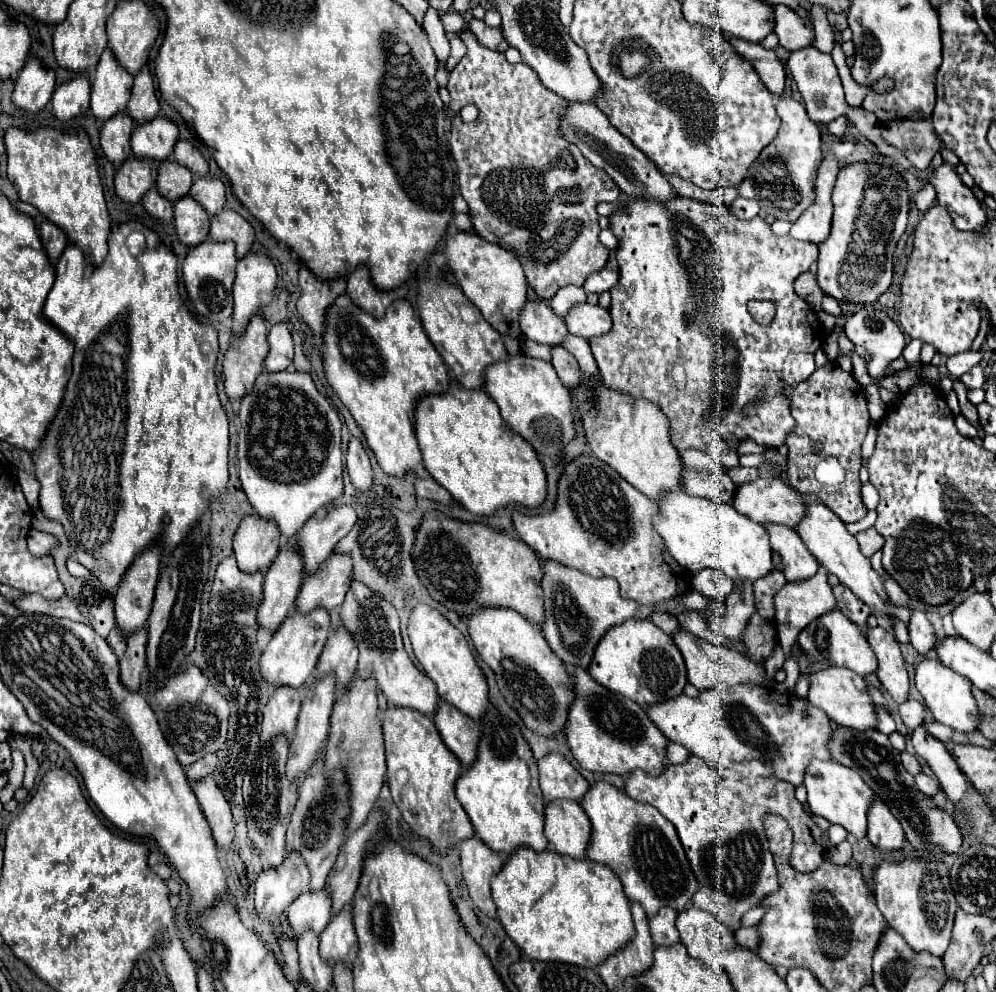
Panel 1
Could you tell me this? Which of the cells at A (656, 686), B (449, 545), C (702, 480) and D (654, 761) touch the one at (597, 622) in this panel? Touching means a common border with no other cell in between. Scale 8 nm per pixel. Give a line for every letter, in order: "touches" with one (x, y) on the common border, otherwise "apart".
A: touches (601, 639)
B: touches (543, 593)
C: apart
D: touches (580, 667)

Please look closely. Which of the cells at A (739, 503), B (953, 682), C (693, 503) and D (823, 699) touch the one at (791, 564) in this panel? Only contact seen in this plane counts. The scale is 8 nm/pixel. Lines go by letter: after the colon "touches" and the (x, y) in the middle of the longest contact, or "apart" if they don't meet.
A: touches (781, 525)
B: apart
C: touches (768, 538)
D: apart

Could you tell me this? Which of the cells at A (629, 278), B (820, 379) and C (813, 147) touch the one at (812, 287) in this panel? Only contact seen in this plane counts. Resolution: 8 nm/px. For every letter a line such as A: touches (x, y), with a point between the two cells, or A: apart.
A: touches (800, 296)
B: apart
C: apart

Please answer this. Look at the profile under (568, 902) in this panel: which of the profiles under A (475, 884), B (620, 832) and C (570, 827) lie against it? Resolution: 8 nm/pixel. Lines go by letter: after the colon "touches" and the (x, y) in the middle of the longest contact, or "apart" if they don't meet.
A: touches (491, 891)
B: touches (614, 873)
C: touches (566, 854)

